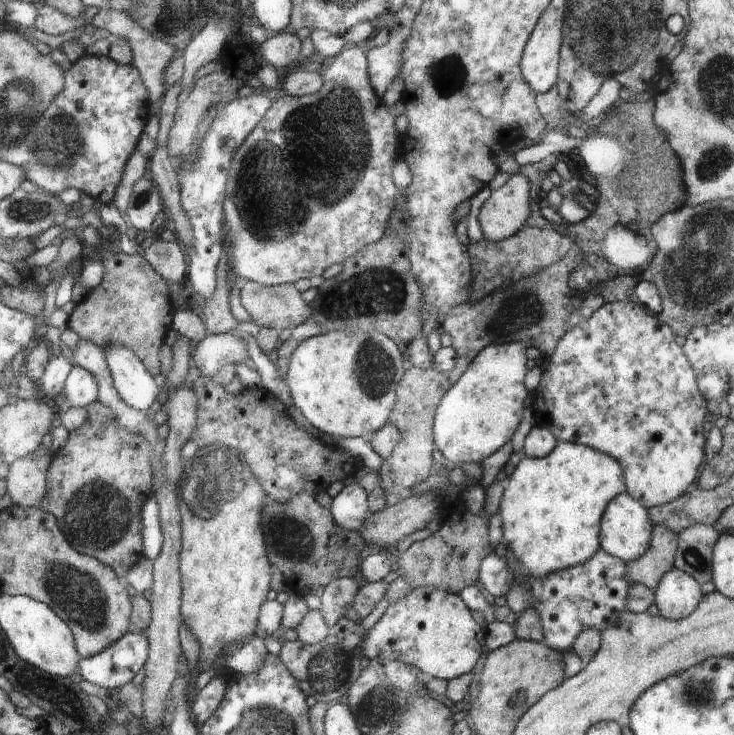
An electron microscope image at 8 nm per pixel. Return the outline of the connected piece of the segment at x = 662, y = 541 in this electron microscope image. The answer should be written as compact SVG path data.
M653 525L649 550L636 561L626 562L630 583L640 583L654 591L670 566L674 566L678 541L676 533L667 526Z

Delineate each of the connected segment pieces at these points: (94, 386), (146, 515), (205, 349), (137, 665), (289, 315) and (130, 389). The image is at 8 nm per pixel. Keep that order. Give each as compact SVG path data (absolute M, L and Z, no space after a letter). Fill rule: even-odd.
M76 364L67 380L61 407L90 407L99 400L101 386L98 377L87 368Z
M157 495L152 496L145 504L142 516L145 522L145 554L155 561L160 558L165 545L165 532Z
M232 333L208 334L192 348L193 374L214 377L226 365L242 363L248 357L245 343Z
M130 632L104 652L83 658L78 671L92 684L106 689L122 689L147 665L150 651L147 633Z
M254 281L240 283L241 304L251 316L252 322L260 327L278 330L293 329L305 323L314 314L294 283L278 286L264 286Z
M122 343L110 346L106 352L112 374L115 378L115 385L119 390L120 396L122 396L130 406L151 413L150 408L156 404L156 400L159 399L160 394L158 393L156 378L150 370L148 370L144 361L135 353L133 348Z

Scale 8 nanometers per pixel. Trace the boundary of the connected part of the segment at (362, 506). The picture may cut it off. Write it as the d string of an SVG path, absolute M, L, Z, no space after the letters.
M358 482L346 485L333 498L331 509L338 526L358 532L370 513L366 491Z

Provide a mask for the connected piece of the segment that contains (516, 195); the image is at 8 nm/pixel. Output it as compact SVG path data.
M520 173L510 175L503 186L491 192L491 196L483 203L479 212L479 223L483 232L483 238L492 242L498 242L510 238L513 234L524 228L524 222L529 220L528 214L528 180L526 175Z

